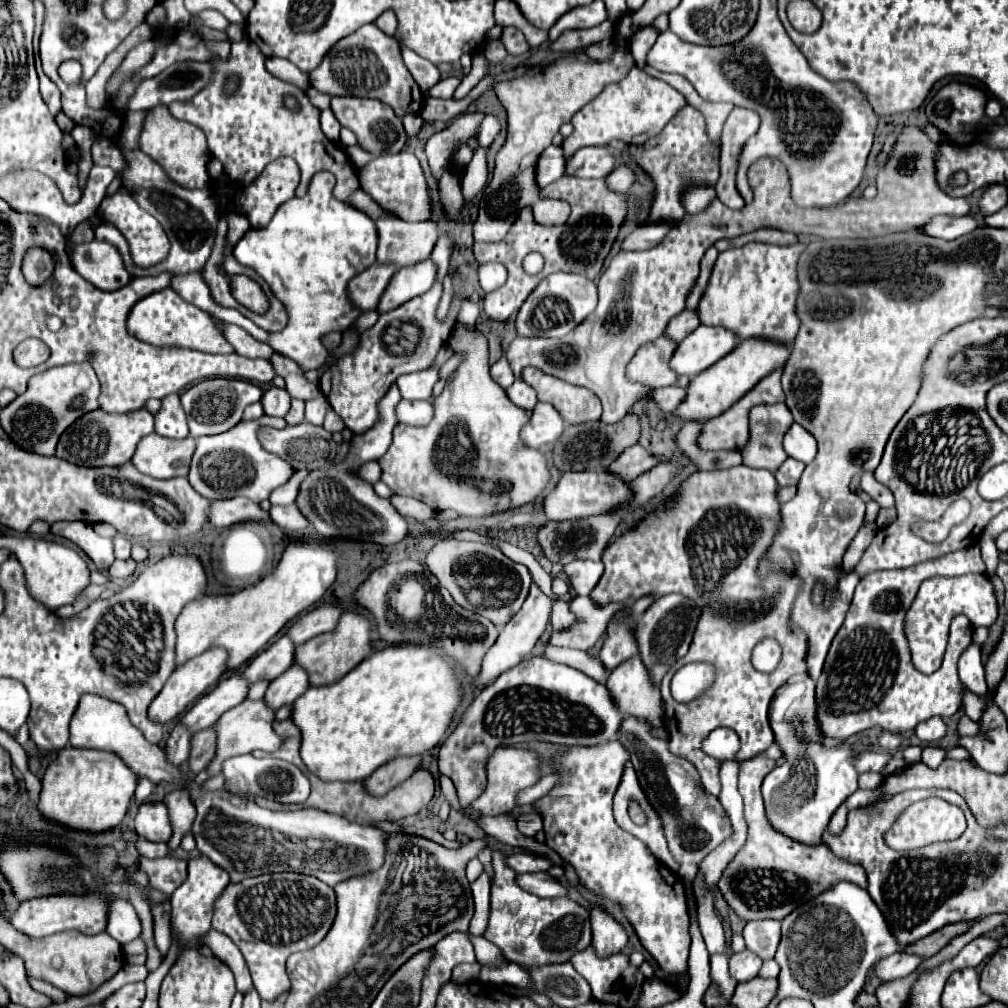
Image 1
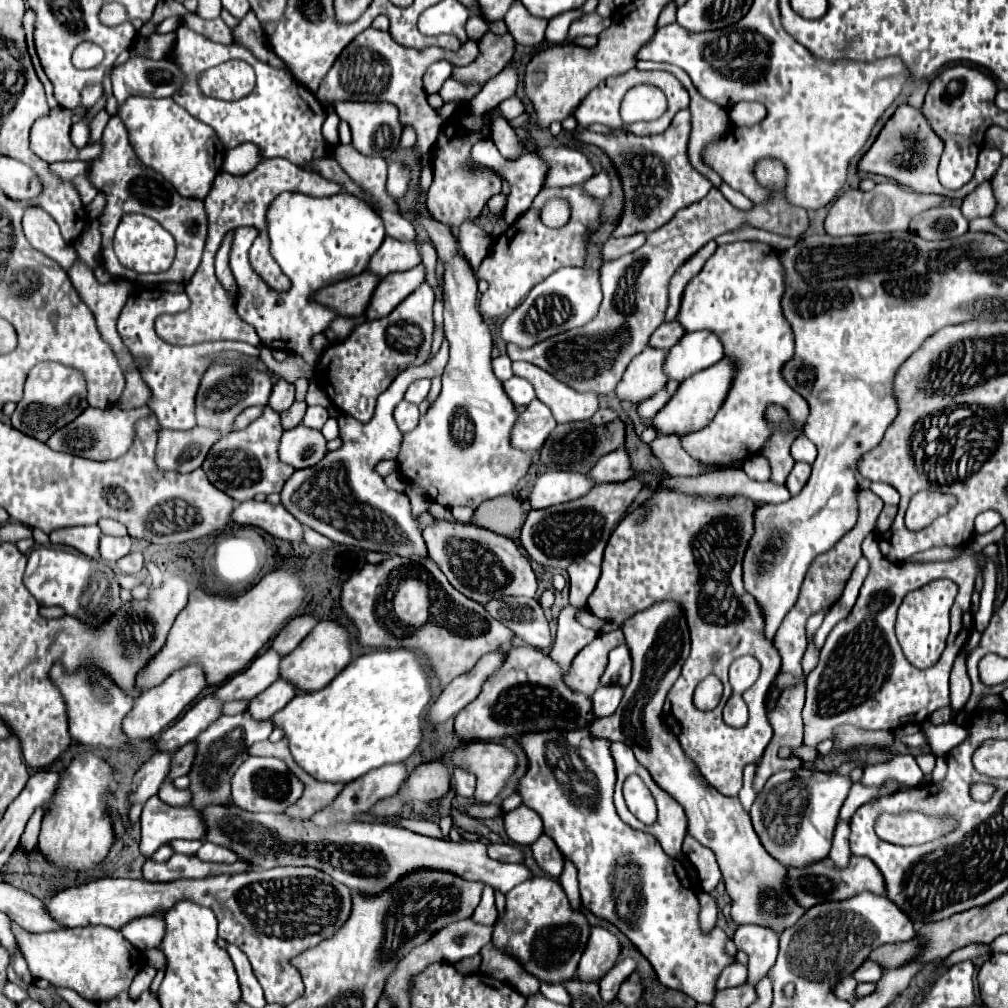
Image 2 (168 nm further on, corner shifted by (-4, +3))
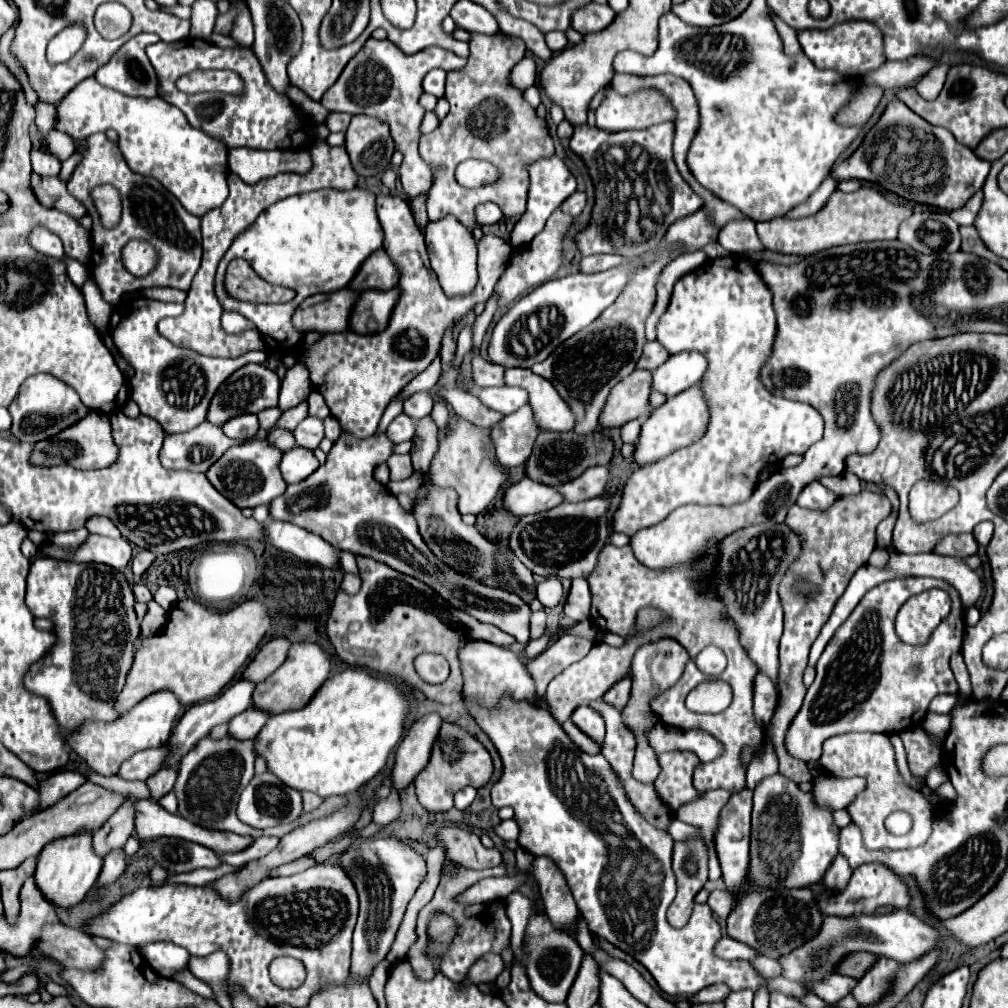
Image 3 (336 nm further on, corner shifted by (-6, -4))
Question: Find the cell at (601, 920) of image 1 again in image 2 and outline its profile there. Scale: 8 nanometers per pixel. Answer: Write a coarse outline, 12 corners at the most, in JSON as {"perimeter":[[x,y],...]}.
{"perimeter":[[592,928],[576,978],[600,982],[614,966],[618,938]]}

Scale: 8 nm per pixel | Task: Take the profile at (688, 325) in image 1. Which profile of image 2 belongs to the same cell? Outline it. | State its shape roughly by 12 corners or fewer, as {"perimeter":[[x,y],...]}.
{"perimeter":[[674,322],[658,326],[648,346],[668,352],[684,328]]}

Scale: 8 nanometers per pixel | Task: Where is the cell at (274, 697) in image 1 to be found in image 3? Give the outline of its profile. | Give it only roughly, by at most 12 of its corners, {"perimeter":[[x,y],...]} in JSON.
{"perimeter":[[260,707],[230,721],[230,735],[254,739],[270,719]]}

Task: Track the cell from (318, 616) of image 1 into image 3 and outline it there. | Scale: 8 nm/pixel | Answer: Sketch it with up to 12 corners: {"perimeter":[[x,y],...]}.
{"perimeter":[[286,637],[270,639],[244,669],[244,679],[264,681],[288,657]]}

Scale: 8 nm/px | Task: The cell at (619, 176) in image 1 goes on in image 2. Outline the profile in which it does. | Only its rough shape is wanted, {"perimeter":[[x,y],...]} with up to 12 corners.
{"perimeter":[[600,172],[582,186],[592,198],[610,194],[610,178]]}

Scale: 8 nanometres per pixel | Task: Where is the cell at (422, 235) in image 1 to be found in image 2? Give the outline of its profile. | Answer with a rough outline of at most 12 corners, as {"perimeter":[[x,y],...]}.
{"perimeter":[[386,236],[368,272],[384,278],[420,264],[418,242]]}

